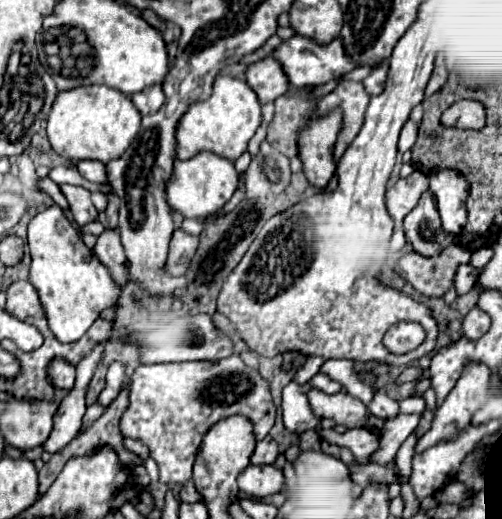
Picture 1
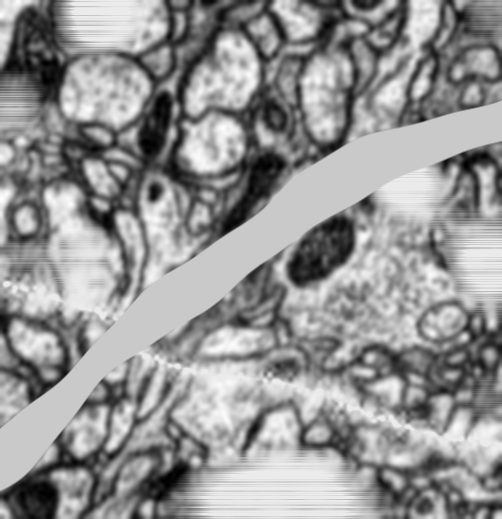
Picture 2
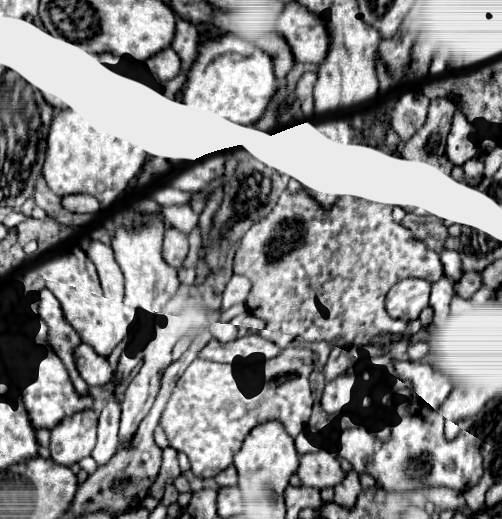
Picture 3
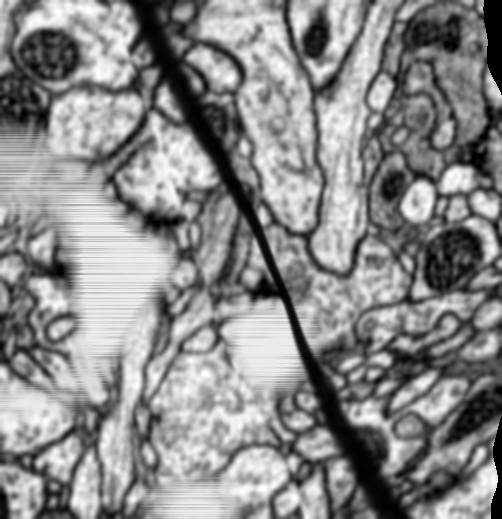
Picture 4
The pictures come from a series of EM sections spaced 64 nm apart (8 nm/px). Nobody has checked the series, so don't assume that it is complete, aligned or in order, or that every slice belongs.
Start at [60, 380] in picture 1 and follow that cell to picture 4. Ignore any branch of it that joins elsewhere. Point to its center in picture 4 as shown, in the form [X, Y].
[59, 368]

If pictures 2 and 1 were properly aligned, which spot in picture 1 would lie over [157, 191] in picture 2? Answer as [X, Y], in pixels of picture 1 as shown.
[138, 224]

